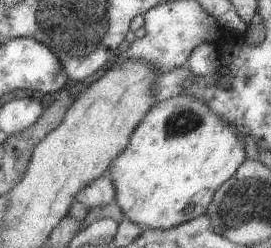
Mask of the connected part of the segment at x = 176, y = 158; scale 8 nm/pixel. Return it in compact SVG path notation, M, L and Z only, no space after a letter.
M176 95L153 104L131 131L128 143L106 169L115 191L115 203L121 209L123 219L153 230L167 230L199 215L206 208L215 189L229 178L245 160L241 137L200 100Z

